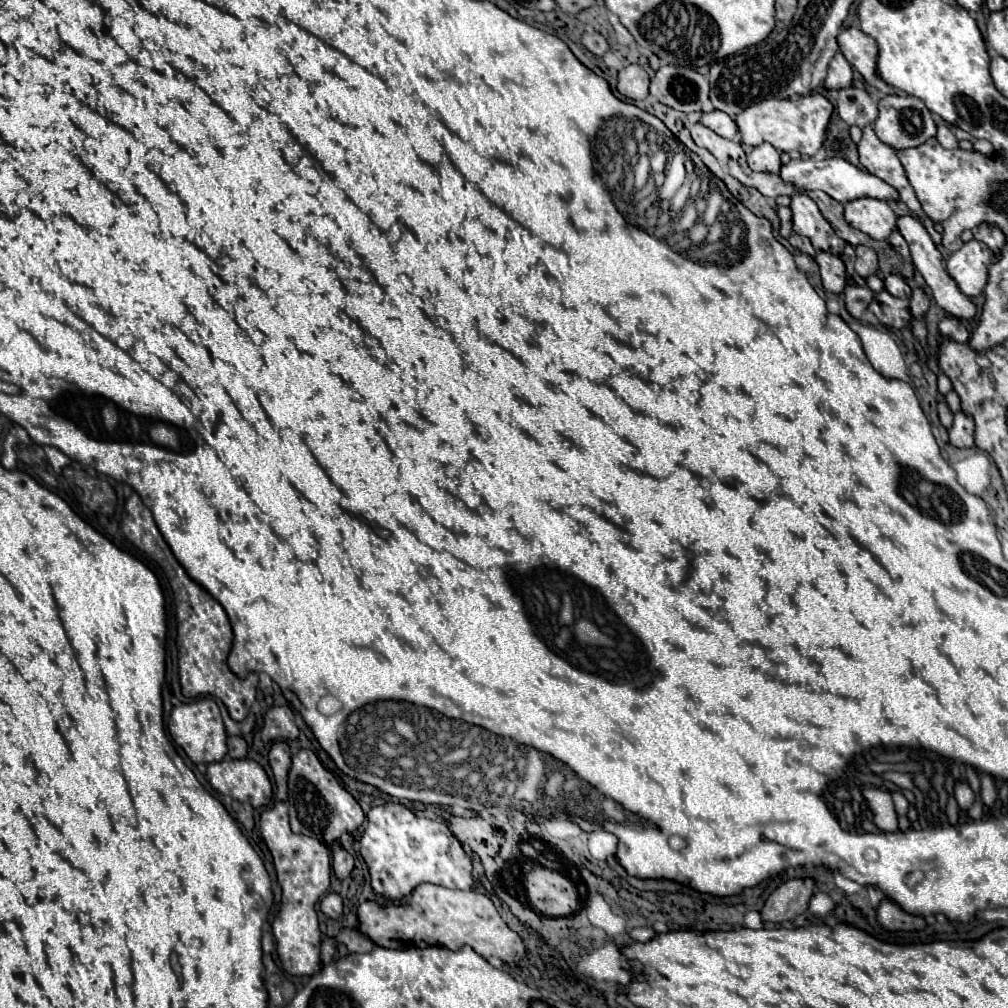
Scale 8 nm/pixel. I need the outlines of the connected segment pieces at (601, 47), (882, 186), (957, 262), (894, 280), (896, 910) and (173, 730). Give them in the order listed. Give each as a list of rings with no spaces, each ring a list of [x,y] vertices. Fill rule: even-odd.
[[[584,33],[584,35],[582,35],[582,45],[584,45],[590,53],[594,53],[594,55],[598,55],[598,57],[608,51],[608,43],[606,43],[606,39],[604,39],[600,33]]]
[[[830,157],[830,159],[796,159],[796,161],[788,161],[786,165],[780,167],[780,173],[778,173],[784,183],[792,183],[794,187],[802,189],[802,191],[824,191],[828,193],[832,199],[836,199],[838,203],[846,203],[846,201],[852,201],[852,199],[858,199],[858,197],[876,197],[876,199],[898,199],[898,193],[888,185],[884,183],[882,179],[866,173],[866,171],[860,171],[858,167],[854,167],[852,163],[848,163],[846,159],[842,157]]]
[[[968,241],[958,251],[954,251],[946,261],[946,271],[952,275],[960,291],[968,297],[982,293],[986,285],[986,271],[992,259],[992,251],[982,241]]]
[[[888,275],[886,279],[884,279],[884,287],[886,287],[886,291],[890,293],[890,295],[894,295],[894,297],[900,297],[900,299],[906,299],[906,297],[910,297],[910,287],[908,287],[908,283],[902,279],[902,277],[898,277],[898,275]]]
[[[884,899],[878,907],[878,921],[888,931],[910,931],[910,929],[924,929],[926,919],[920,915],[908,915],[900,905],[896,905],[892,899]]]
[[[198,699],[174,707],[168,719],[168,731],[176,745],[180,745],[194,763],[222,761],[226,755],[226,729],[218,705],[212,699]]]

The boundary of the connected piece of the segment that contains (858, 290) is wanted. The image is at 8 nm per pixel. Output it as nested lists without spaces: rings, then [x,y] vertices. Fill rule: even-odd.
[[[848,285],[842,291],[842,295],[844,295],[846,309],[854,319],[862,317],[862,313],[866,311],[866,307],[870,305],[870,301],[874,297],[874,293],[868,287],[858,287],[858,285]]]

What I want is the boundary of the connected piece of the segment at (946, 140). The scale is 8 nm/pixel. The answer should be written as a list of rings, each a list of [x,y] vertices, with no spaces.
[[[938,125],[936,139],[938,139],[938,143],[940,143],[942,147],[946,147],[946,149],[956,149],[956,147],[958,147],[956,137],[952,135],[952,131],[950,131],[946,125]]]

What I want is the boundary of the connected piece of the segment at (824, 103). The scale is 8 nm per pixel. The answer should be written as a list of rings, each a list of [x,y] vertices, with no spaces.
[[[808,95],[800,99],[764,99],[734,117],[742,143],[762,145],[770,143],[778,151],[798,151],[802,157],[812,157],[824,143],[824,131],[832,113],[832,103],[822,95]]]

